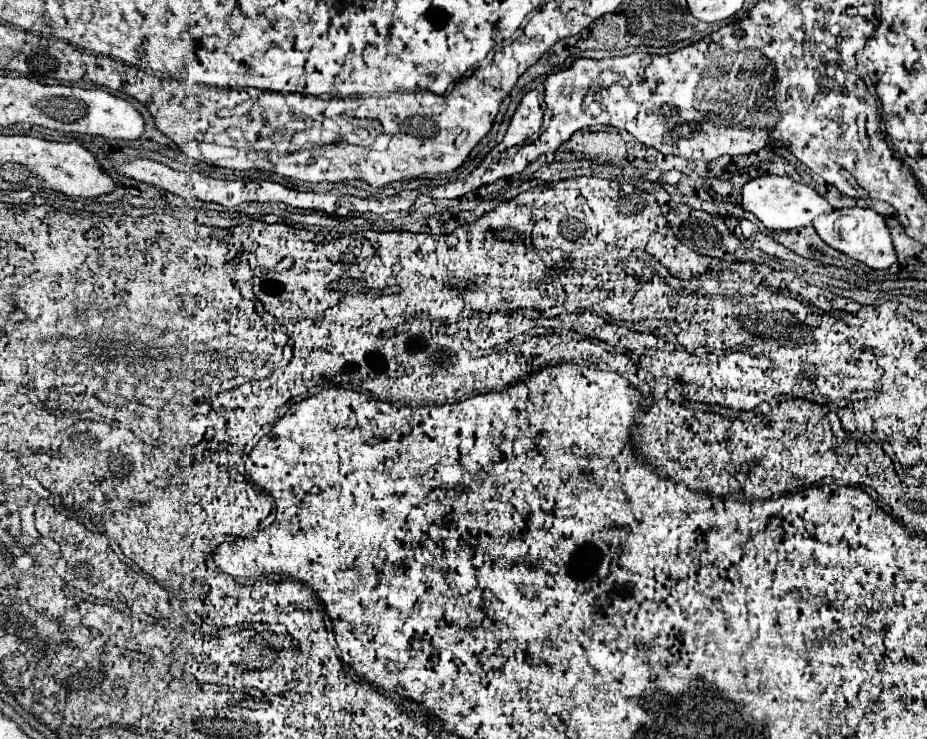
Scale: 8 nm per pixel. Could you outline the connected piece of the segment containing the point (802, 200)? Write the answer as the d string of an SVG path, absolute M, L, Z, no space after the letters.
M760 176L744 184L740 204L744 210L752 212L766 228L772 228L772 230L806 228L814 222L814 218L822 214L830 214L832 210L828 200L820 196L814 188L798 184L792 178L780 178L780 176Z

